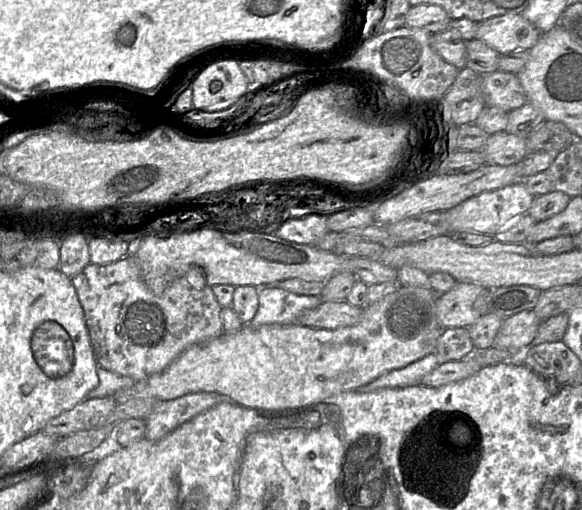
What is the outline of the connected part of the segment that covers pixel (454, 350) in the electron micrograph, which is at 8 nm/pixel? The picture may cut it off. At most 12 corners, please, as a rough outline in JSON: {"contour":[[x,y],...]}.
{"contour":[[446,328],[438,365],[464,359],[474,345],[468,328]]}

